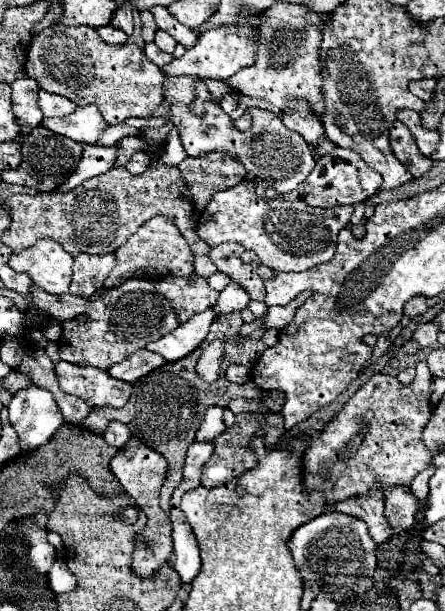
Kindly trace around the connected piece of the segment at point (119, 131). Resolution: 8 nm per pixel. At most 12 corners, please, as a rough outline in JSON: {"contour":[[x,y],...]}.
{"contour":[[109,125],[95,145],[117,145],[123,137],[141,137],[129,125]]}

